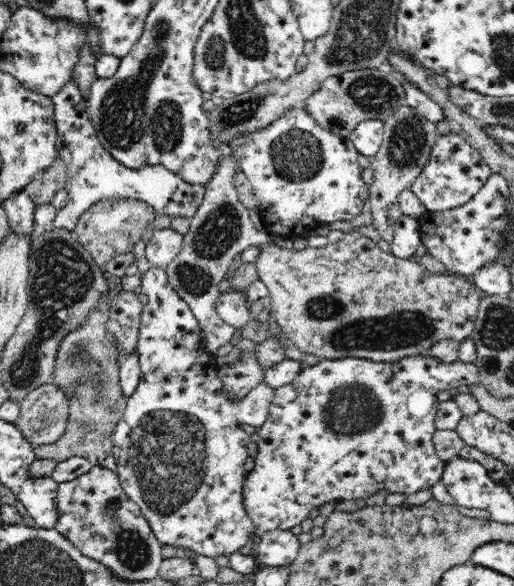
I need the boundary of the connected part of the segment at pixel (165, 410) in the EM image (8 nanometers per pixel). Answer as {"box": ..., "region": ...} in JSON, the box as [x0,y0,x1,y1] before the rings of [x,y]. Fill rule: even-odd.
{"box":[110,266,274,557],"region":[[[153,266],[147,270],[142,278],[142,292],[147,295],[147,305],[142,308],[142,320],[139,327],[138,345],[136,351],[139,353],[141,378],[137,383],[135,392],[126,399],[126,407],[123,411],[123,417],[114,426],[114,431],[110,436],[112,441],[112,455],[117,460],[117,470],[120,483],[125,492],[130,496],[133,502],[140,506],[140,511],[144,514],[147,522],[150,524],[152,533],[156,539],[163,545],[173,546],[177,548],[179,553],[189,556],[210,556],[216,557],[221,555],[229,555],[237,553],[237,550],[250,542],[251,536],[256,532],[253,521],[249,518],[244,507],[243,489],[244,480],[247,472],[245,471],[245,463],[249,449],[249,434],[245,433],[243,426],[255,426],[259,428],[269,418],[269,408],[274,397],[274,389],[269,388],[264,382],[259,386],[255,386],[251,392],[245,394],[244,397],[231,397],[231,393],[223,389],[219,375],[217,375],[216,365],[213,363],[213,357],[208,351],[207,346],[201,338],[201,330],[198,321],[189,309],[186,302],[177,296],[177,293],[167,284],[165,271],[161,267]]]}

